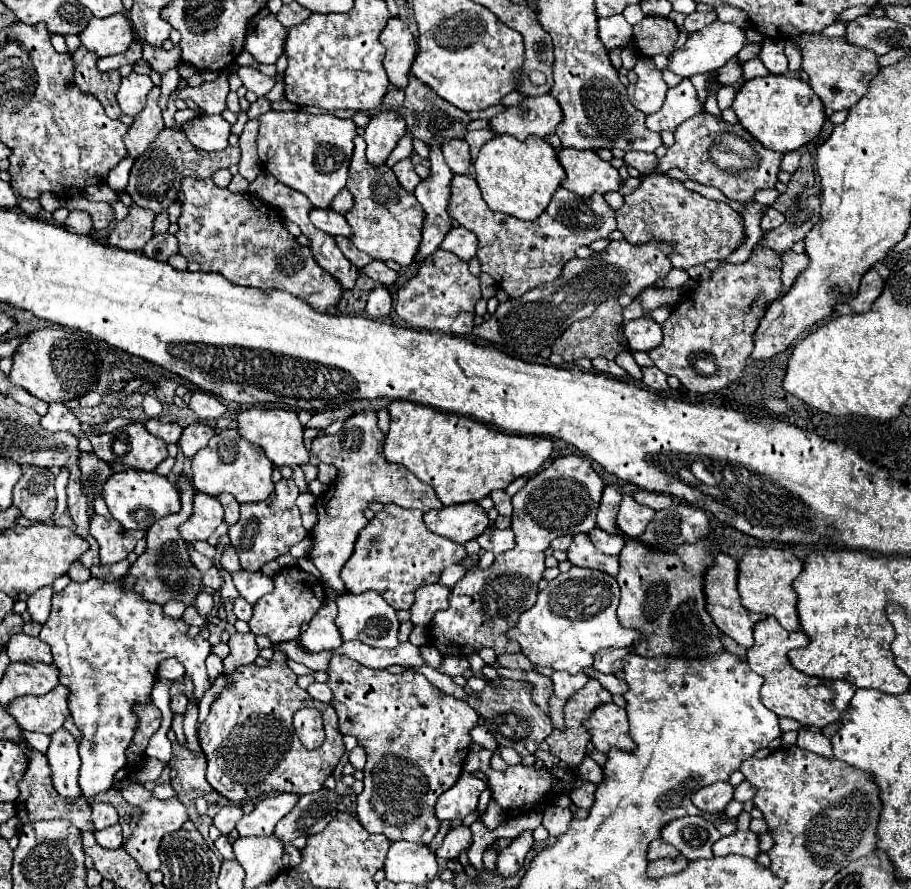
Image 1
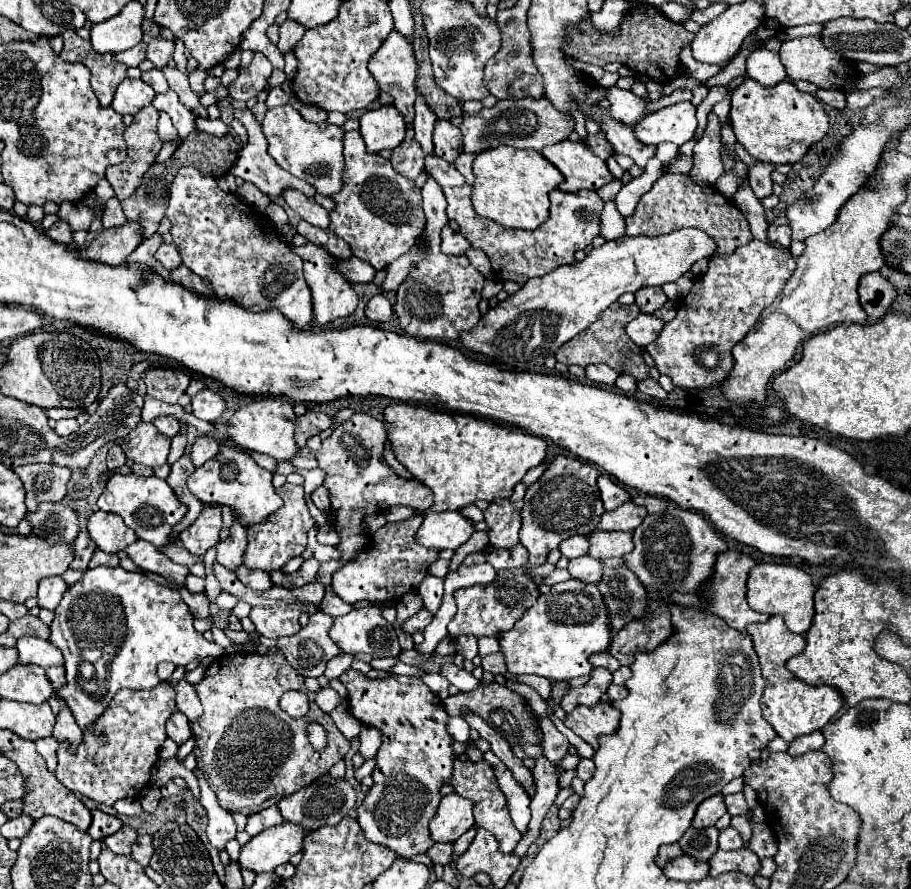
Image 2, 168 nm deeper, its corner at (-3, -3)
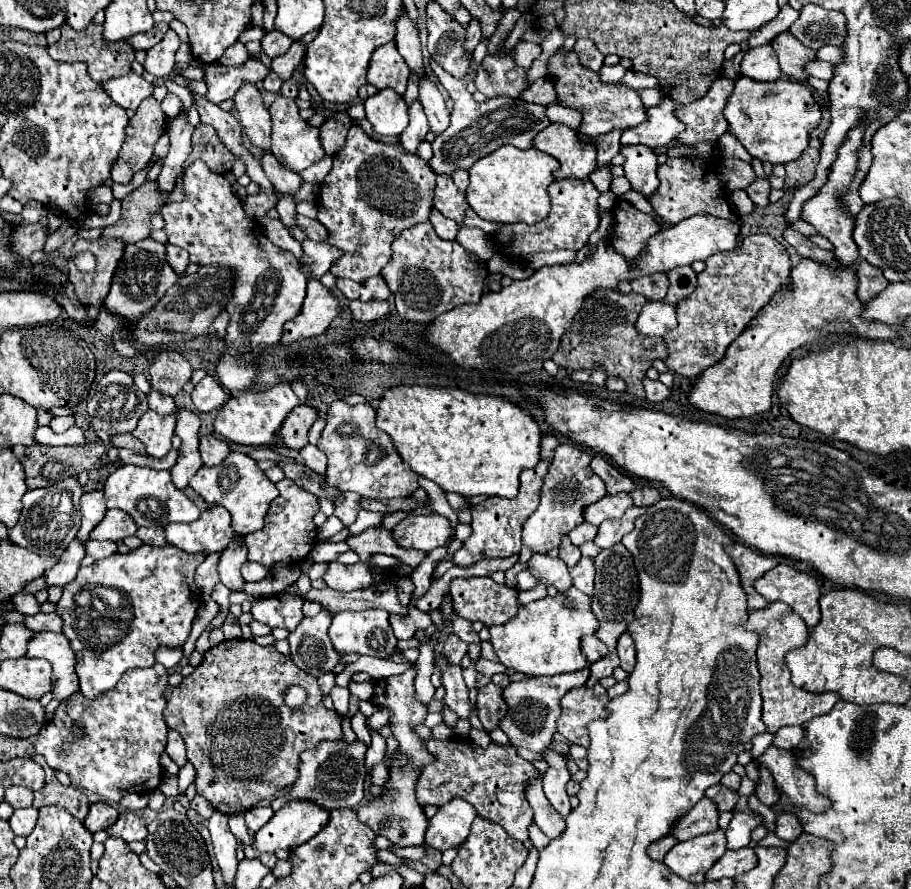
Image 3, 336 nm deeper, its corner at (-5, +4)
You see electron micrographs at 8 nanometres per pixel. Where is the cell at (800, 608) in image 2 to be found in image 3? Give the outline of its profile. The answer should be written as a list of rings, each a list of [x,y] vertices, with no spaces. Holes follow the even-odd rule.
[[[778,564],[772,572],[766,572],[762,578],[754,582],[758,594],[762,594],[768,602],[784,602],[788,604],[808,628],[820,622],[820,588],[818,582],[788,564]]]

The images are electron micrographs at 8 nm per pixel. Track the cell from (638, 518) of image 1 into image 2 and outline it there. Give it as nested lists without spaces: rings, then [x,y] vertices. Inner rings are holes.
[[[626,501],[614,511],[604,511],[598,521],[598,529],[600,531],[634,531],[644,517],[646,517],[646,509],[634,505],[632,501]]]

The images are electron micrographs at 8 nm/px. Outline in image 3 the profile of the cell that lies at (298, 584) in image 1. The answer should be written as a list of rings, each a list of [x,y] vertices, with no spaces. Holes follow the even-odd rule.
[[[286,592],[270,598],[256,598],[252,602],[250,612],[254,620],[268,624],[270,628],[286,628],[286,630],[294,630],[304,618],[302,600]]]

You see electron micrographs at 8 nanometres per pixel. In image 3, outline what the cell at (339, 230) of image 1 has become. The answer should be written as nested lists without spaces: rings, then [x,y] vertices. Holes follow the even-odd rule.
[[[262,154],[262,168],[272,186],[282,194],[296,194],[304,184],[300,174],[286,170],[272,154]]]

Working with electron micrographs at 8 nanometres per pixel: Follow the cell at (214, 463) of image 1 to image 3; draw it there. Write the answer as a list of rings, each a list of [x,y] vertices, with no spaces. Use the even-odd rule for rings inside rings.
[[[230,452],[218,466],[202,466],[190,480],[190,486],[208,502],[224,506],[232,514],[232,528],[238,534],[256,532],[264,526],[270,502],[276,498],[278,488],[244,452]]]

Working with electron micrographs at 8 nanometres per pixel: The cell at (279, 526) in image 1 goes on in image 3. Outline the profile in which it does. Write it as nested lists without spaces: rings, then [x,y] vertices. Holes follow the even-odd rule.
[[[288,478],[280,480],[276,488],[280,494],[274,498],[266,514],[264,528],[244,536],[244,542],[248,546],[248,560],[258,562],[268,570],[302,562],[306,554],[314,548],[314,538],[316,538],[316,526],[312,518],[318,512],[318,500],[312,494],[308,494],[304,488],[300,488],[296,482],[290,482]]]

